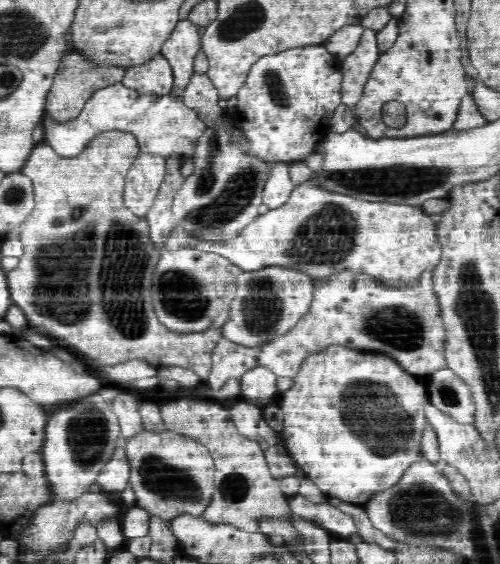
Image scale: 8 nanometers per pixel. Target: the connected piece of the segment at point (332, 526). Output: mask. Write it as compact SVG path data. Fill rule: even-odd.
M301 495L287 496L291 513L295 517L319 523L321 528L328 530L332 535L348 538L356 532L355 521L351 516L344 514L334 505L328 503L315 504Z

